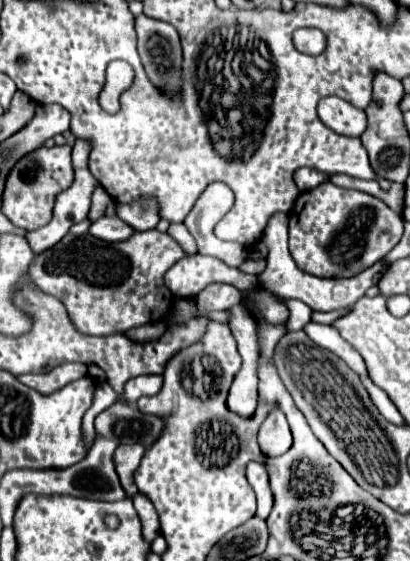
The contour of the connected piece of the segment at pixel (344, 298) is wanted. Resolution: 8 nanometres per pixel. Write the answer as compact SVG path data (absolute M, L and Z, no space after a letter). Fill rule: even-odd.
M277 213L275 217L271 217L271 221L265 227L265 235L263 235L263 243L267 247L267 269L258 277L259 285L267 291L271 291L277 297L285 297L285 299L299 299L303 303L307 303L311 309L315 311L337 311L337 309L345 309L351 307L353 303L357 303L365 291L371 285L377 285L377 281L381 279L381 275L385 273L385 269L389 267L385 261L375 263L373 267L365 269L363 273L355 275L355 277L347 277L347 279L321 279L309 273L303 273L289 249L287 249L287 215L285 213Z

